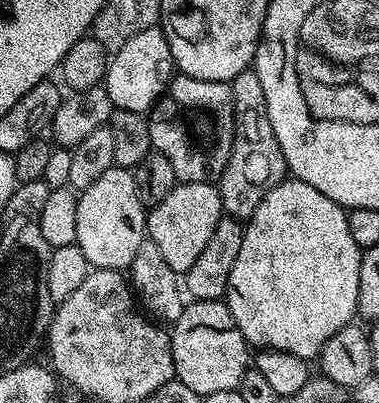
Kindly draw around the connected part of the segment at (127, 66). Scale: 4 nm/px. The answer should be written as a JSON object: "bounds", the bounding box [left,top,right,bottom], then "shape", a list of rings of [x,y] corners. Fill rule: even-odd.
{"bounds":[104,25,175,113],"shape":[[[157,25],[129,37],[118,52],[109,56],[104,86],[115,108],[146,113],[165,95],[175,74],[172,49],[168,49],[166,34]]]}

